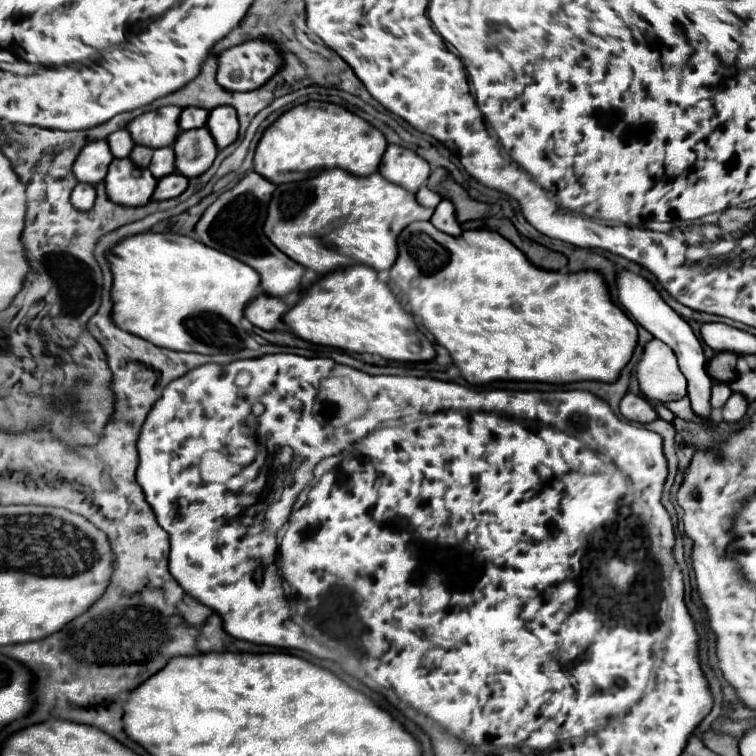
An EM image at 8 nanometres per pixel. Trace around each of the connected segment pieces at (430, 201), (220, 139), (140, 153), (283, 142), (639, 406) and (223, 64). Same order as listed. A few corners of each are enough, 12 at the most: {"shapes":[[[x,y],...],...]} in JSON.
{"shapes":[[[426,185],[418,189],[416,199],[424,207],[436,207],[440,195],[428,191]],[[212,109],[206,127],[218,149],[238,137],[236,109]],[[136,145],[130,159],[138,167],[148,167],[152,149]],[[308,101],[282,113],[254,171],[378,169],[388,143],[358,115]],[[624,395],[620,413],[628,421],[650,423],[658,417],[642,395]],[[250,39],[218,55],[216,81],[254,91],[280,71],[280,51]]]}

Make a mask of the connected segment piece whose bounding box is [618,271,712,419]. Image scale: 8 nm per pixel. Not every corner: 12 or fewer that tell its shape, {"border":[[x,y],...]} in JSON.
{"border":[[618,273],[634,321],[678,357],[688,397],[710,419],[712,379],[690,325],[644,277]]}

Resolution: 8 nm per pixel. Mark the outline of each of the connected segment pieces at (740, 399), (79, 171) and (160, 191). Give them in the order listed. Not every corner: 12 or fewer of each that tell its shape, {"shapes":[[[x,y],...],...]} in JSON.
{"shapes":[[[734,391],[722,415],[726,421],[742,419],[748,399]],[[104,139],[90,141],[76,157],[78,181],[96,185],[114,157]],[[180,173],[158,181],[152,199],[178,197],[188,185]]]}

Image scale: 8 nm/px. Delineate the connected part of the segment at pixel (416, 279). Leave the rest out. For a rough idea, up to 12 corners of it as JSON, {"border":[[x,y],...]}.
{"border":[[496,231],[398,235],[390,279],[470,385],[612,383],[602,273]]}

